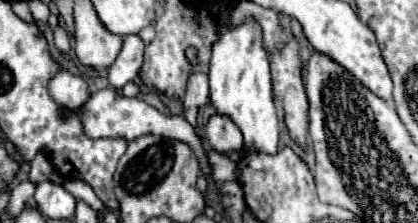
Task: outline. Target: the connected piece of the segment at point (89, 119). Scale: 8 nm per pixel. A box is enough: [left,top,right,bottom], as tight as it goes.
[79,88,209,174]

